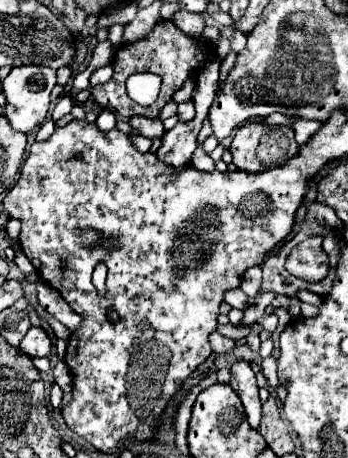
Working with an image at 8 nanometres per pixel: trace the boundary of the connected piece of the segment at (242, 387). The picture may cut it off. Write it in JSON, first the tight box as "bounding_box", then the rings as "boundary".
{"bounding_box":[229,361,261,429],"boundary":[[[237,361],[230,369],[231,378],[229,385],[233,391],[239,395],[247,421],[253,429],[257,429],[261,421],[261,403],[259,403],[259,393],[257,393],[256,374],[251,371],[247,361]]]}

